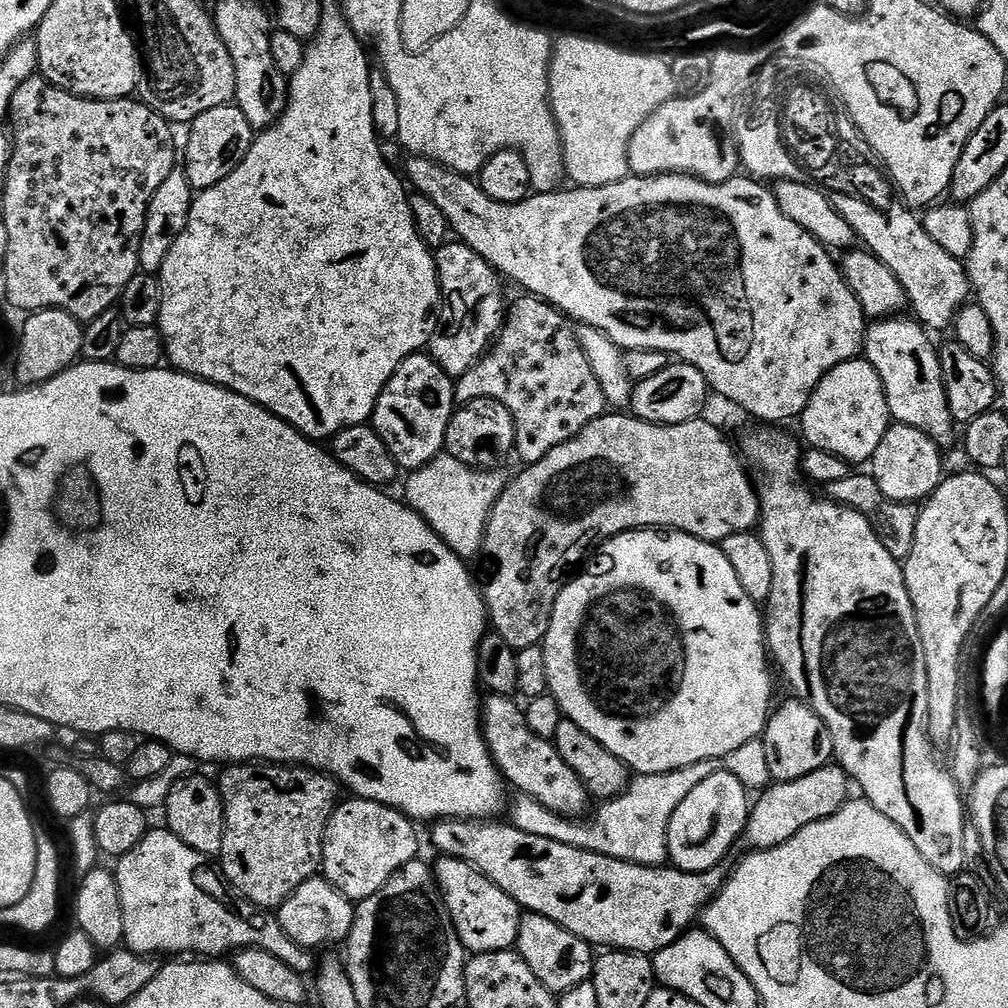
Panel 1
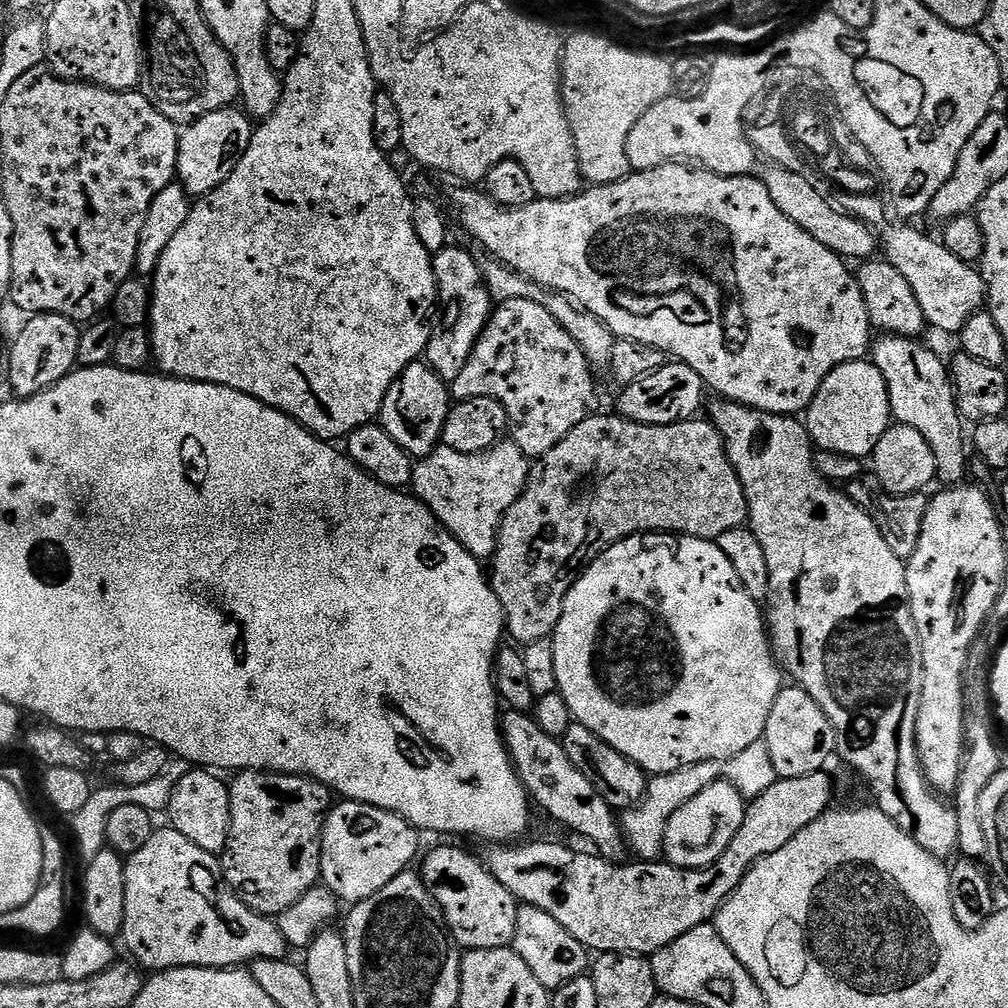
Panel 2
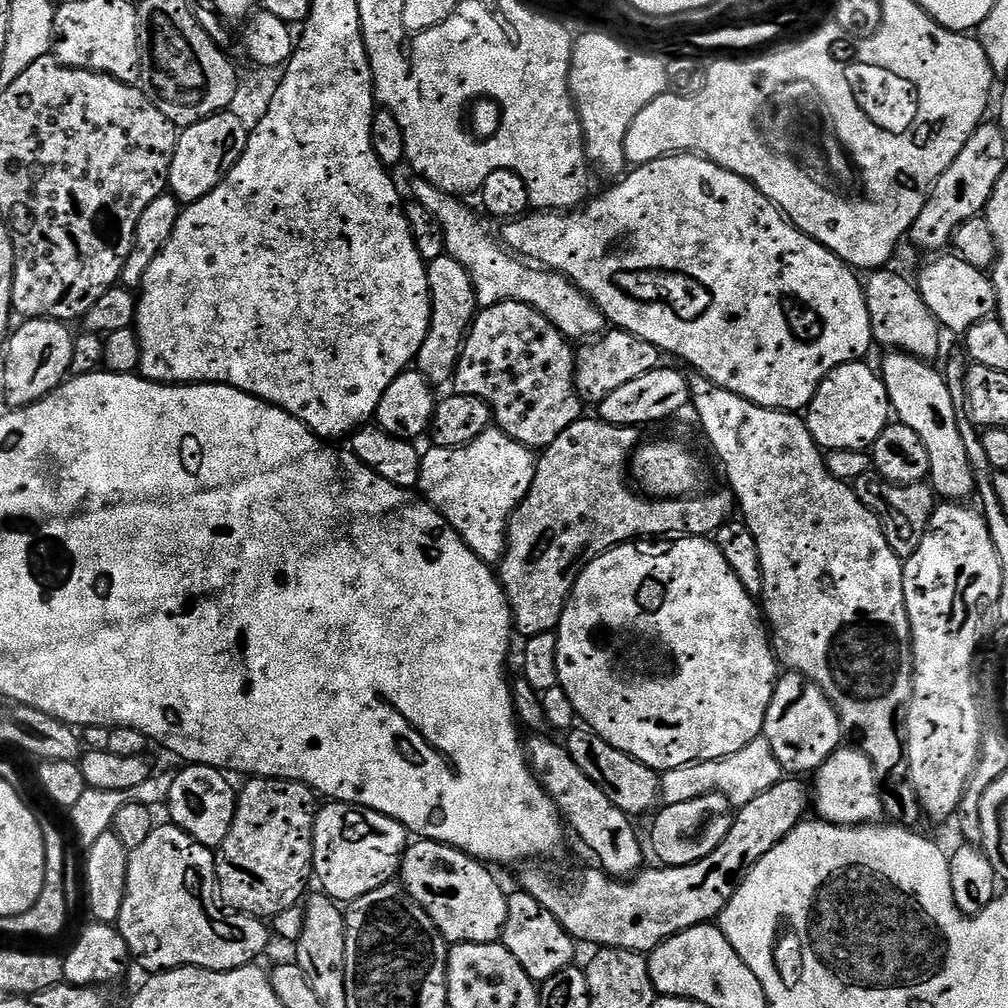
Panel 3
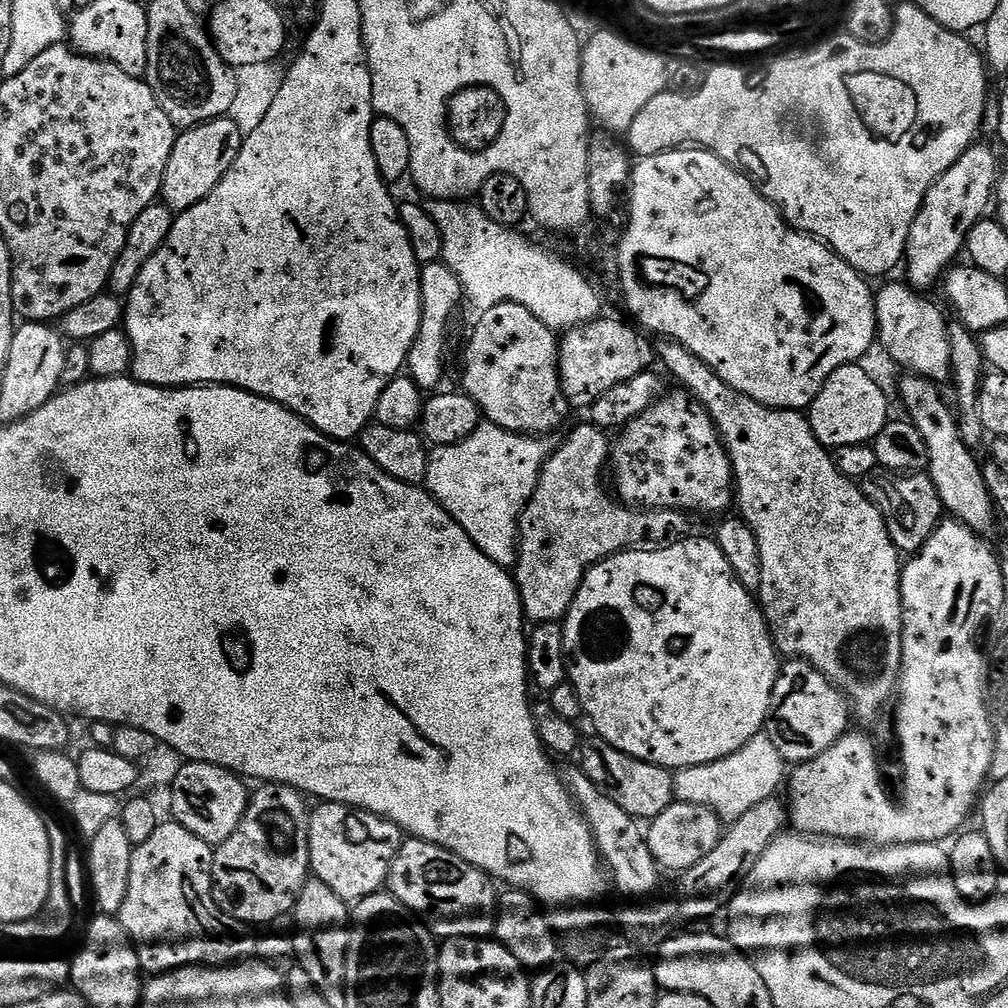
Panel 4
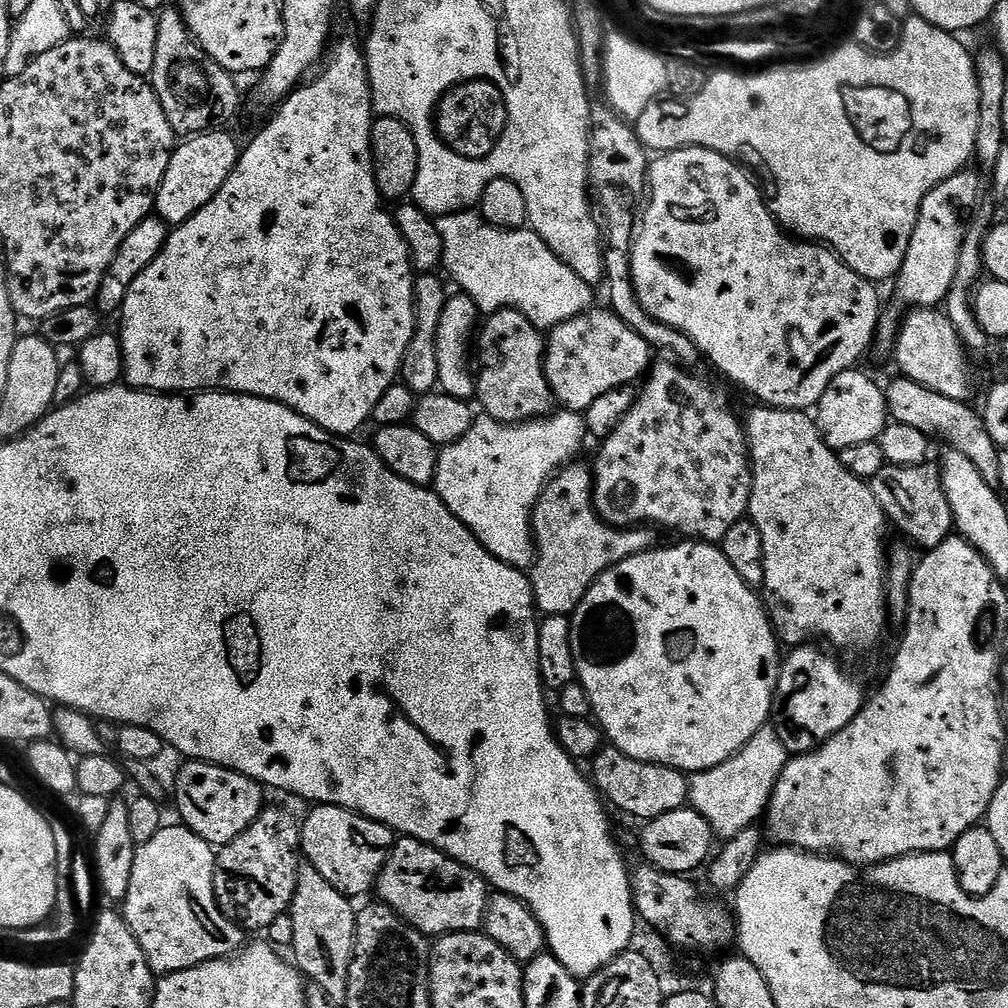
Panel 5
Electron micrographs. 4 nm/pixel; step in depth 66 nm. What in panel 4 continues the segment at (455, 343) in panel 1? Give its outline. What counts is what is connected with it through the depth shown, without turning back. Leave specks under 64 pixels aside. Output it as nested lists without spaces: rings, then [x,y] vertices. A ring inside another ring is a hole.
[[[442,262],[426,264],[420,270],[420,285],[422,286],[422,318],[418,328],[418,338],[408,355],[406,365],[407,375],[425,394],[432,394],[441,387],[444,380],[444,351],[448,348],[448,327],[456,316],[456,307],[459,306],[464,291],[458,282],[458,274],[450,270]]]

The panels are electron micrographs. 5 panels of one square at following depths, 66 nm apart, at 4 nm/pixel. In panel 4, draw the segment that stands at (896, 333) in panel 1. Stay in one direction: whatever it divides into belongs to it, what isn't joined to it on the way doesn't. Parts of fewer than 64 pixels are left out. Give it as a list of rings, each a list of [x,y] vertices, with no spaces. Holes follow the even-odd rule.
[[[911,374],[905,375],[905,380],[900,384],[900,396],[906,403],[912,404],[912,416],[910,422],[922,434],[922,442],[926,442],[926,454],[928,455],[927,475],[932,477],[938,498],[944,504],[945,513],[951,519],[960,521],[965,524],[971,532],[977,534],[988,534],[988,531],[996,524],[997,505],[992,503],[992,496],[986,490],[984,485],[984,470],[981,461],[976,461],[977,455],[967,448],[966,442],[963,441],[960,433],[960,425],[953,409],[947,408],[940,401],[940,392],[935,383],[930,380],[924,380],[920,376]]]

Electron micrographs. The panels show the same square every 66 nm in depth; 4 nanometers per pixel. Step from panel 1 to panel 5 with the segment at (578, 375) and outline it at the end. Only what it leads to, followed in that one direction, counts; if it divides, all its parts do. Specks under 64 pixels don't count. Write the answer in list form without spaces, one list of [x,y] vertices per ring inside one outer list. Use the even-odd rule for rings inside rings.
[[[503,308],[483,321],[474,352],[475,363],[476,360],[480,363],[480,369],[477,367],[474,372],[474,400],[484,407],[483,415],[503,424],[522,424],[525,420],[538,420],[553,411],[550,382],[546,382],[544,373],[545,343],[545,333],[518,310]]]

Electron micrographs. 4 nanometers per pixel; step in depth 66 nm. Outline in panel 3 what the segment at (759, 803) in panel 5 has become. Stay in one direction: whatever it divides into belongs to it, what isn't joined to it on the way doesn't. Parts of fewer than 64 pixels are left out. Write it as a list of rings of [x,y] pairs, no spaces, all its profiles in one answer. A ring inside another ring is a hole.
[[[755,740],[750,742],[750,746],[742,746],[742,750],[738,754],[727,756],[724,760],[707,760],[701,764],[687,764],[663,773],[660,778],[661,797],[716,792],[727,798],[732,803],[733,809],[738,810],[742,806],[754,802],[754,798],[758,798],[758,794],[766,794],[766,790],[770,790],[770,786],[774,786],[782,779],[782,769],[778,758],[769,755],[765,760],[755,760],[760,748],[762,752],[761,741]]]

